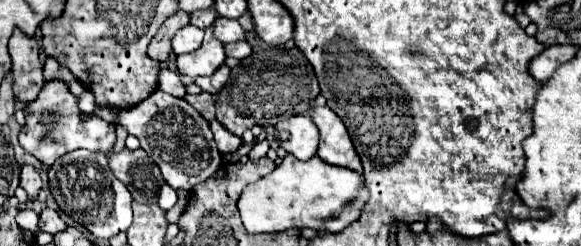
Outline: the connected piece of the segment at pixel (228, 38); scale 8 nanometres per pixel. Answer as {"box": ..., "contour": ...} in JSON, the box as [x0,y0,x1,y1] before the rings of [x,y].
{"box":[213,16,257,44],"contour":[[[221,16],[215,18],[213,26],[215,26],[217,38],[219,38],[223,44],[227,44],[227,42],[239,42],[239,40],[247,40],[247,42],[249,42],[251,38],[257,36],[255,32],[245,32],[237,20],[221,18]]]}

